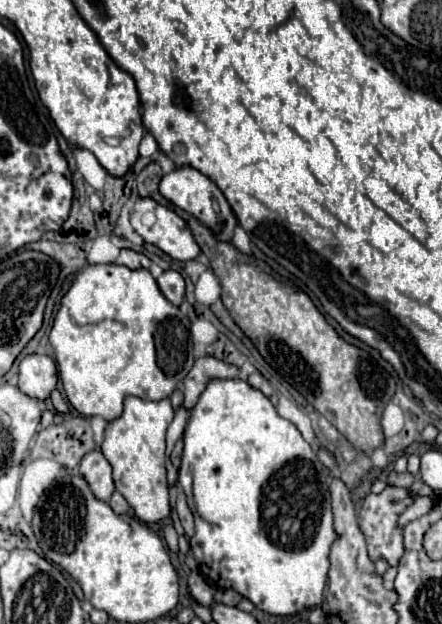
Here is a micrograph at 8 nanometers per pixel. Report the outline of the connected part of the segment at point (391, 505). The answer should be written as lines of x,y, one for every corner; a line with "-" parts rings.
386,485
386,489
382,493
368,493
362,501
360,513
358,513
358,527
366,537
366,545
368,545
368,555
372,561
384,559
390,567
396,567
402,553
404,553
404,535
402,535
402,527
398,527
398,517
400,513
412,505
414,497
402,489
402,487
392,487

